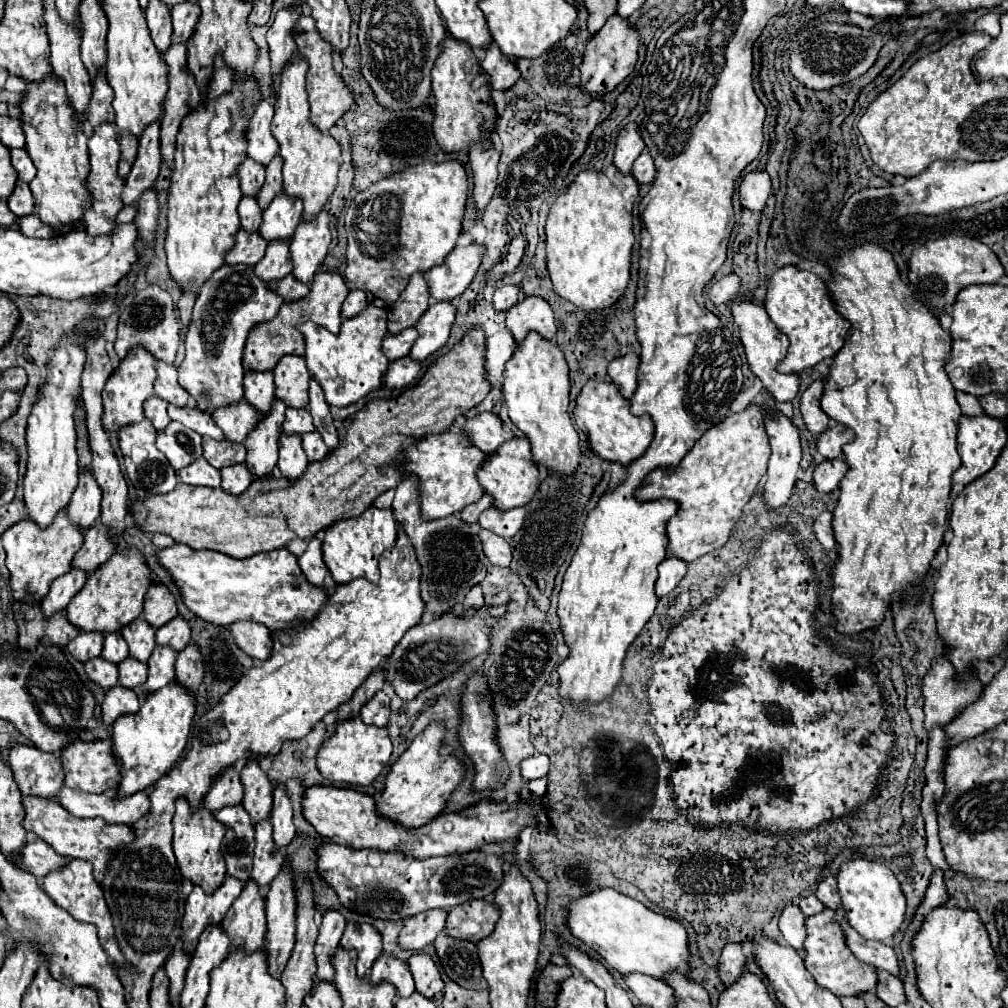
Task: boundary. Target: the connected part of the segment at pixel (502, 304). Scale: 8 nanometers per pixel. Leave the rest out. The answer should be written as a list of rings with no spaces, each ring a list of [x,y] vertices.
[[[503,285],[495,291],[493,295],[493,307],[495,311],[507,311],[509,307],[513,307],[519,299],[517,299],[519,287],[517,285]]]

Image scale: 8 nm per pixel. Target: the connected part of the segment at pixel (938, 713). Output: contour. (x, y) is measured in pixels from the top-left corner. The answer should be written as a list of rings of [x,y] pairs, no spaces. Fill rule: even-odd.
[[[939,657],[939,659],[935,661],[935,665],[929,669],[929,673],[925,675],[925,679],[923,679],[923,697],[925,697],[925,707],[923,707],[923,711],[925,711],[925,729],[927,729],[927,731],[933,731],[933,727],[947,727],[947,725],[949,725],[951,721],[955,721],[969,705],[973,705],[973,703],[979,699],[981,691],[983,691],[981,681],[977,679],[977,673],[975,673],[975,671],[969,671],[969,673],[965,675],[965,681],[963,681],[961,685],[957,685],[957,683],[953,681],[953,677],[955,677],[953,665],[949,665],[947,659]]]

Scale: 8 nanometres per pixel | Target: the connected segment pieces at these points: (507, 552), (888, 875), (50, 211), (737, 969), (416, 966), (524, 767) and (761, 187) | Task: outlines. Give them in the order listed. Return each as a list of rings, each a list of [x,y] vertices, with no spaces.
[[[485,529],[479,531],[479,539],[483,543],[483,551],[485,551],[487,559],[493,565],[509,567],[509,563],[511,563],[511,549],[509,549],[509,543],[505,539],[501,539],[499,535],[493,535],[491,531],[485,531]]]
[[[859,857],[841,865],[837,885],[849,925],[865,939],[875,939],[885,945],[893,945],[895,933],[899,933],[901,925],[905,923],[907,909],[907,899],[901,891],[897,877],[885,865]]]
[[[53,75],[43,79],[39,85],[29,85],[21,109],[25,121],[23,131],[27,137],[25,149],[37,167],[37,175],[29,183],[35,197],[35,213],[43,223],[53,227],[55,237],[63,237],[73,231],[75,223],[83,221],[83,215],[93,201],[87,189],[87,137],[83,125],[73,127],[73,111],[65,107],[65,85]]]
[[[729,943],[723,947],[721,959],[719,959],[719,975],[727,987],[733,985],[743,975],[745,963],[747,963],[747,957],[743,955],[741,943]]]
[[[415,953],[409,959],[409,967],[415,979],[415,989],[423,995],[437,997],[443,991],[443,981],[439,975],[439,969],[431,955],[427,953]]]
[[[531,755],[521,761],[521,775],[525,779],[539,779],[549,773],[549,757],[547,755]]]
[[[765,171],[747,173],[739,183],[739,201],[745,209],[761,213],[771,195],[771,177]]]

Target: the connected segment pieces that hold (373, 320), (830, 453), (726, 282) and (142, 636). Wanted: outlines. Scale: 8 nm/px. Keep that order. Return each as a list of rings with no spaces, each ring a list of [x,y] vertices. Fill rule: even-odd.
[[[351,291],[343,303],[343,325],[337,335],[327,331],[325,327],[307,321],[301,325],[301,331],[305,335],[305,361],[313,377],[323,387],[325,399],[329,405],[335,407],[347,407],[361,397],[369,395],[371,391],[377,391],[383,387],[385,373],[389,367],[389,359],[385,357],[381,343],[387,337],[387,311],[379,309],[375,305],[367,303],[365,291]],[[357,315],[357,317],[355,317]],[[353,317],[353,319],[351,319]]]
[[[833,423],[827,431],[821,433],[821,437],[817,439],[817,451],[825,457],[825,459],[835,459],[843,455],[843,445],[853,441],[855,433],[849,427],[841,427],[841,423]]]
[[[731,273],[723,279],[719,279],[711,289],[709,289],[709,297],[715,305],[723,305],[723,303],[731,303],[739,297],[741,293],[741,279]]]
[[[137,617],[133,623],[125,625],[121,633],[129,645],[129,655],[147,663],[155,647],[155,629],[143,617]]]

